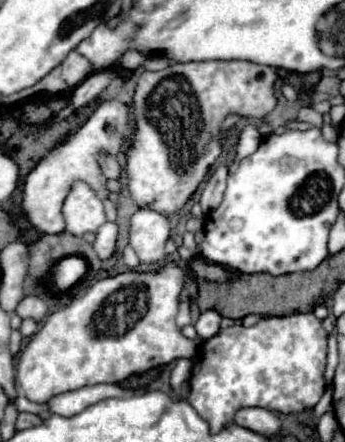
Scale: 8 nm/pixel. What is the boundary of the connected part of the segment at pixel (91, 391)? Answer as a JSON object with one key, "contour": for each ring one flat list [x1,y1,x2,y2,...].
{"contour":[[92,385,88,389,76,389,72,393,62,393,60,397,52,397,46,405,48,411,56,415,72,417,102,399,124,397,124,395,128,395,128,391,122,385]]}

